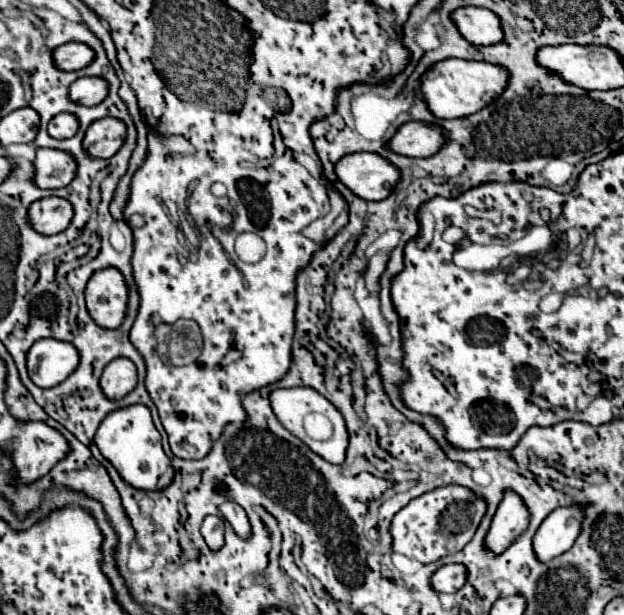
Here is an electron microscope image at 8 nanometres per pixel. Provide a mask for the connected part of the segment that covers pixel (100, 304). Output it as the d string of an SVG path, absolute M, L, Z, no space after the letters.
M117 268L97 270L85 290L87 310L91 318L101 326L115 330L127 316L127 282Z

